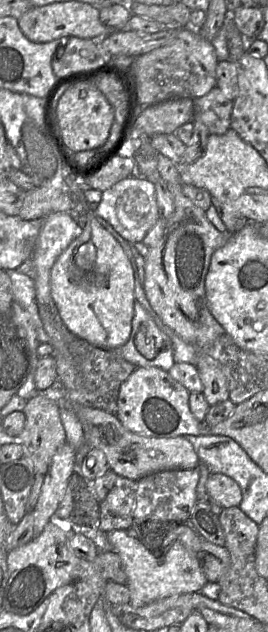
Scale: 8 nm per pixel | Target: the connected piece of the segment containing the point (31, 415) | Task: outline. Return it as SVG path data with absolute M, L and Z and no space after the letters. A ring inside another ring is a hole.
M38 392L28 399L23 412L25 426L18 435L23 457L32 462L35 473L45 475L52 458L67 442L59 402Z

